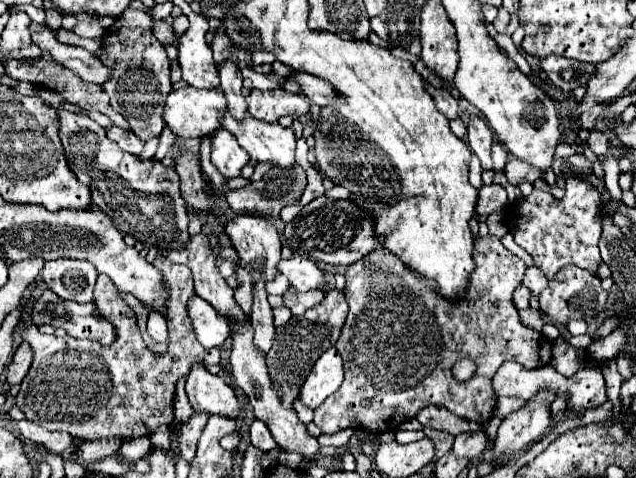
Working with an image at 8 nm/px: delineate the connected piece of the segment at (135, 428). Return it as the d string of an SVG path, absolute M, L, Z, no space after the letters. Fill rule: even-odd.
M164 255L158 257L158 263L166 263L166 285L168 285L168 289L170 289L170 301L168 301L168 333L170 333L170 345L168 345L168 353L166 353L166 355L160 355L160 357L154 357L154 355L152 355L152 351L146 347L146 343L144 343L142 337L140 337L140 331L138 331L138 323L136 323L136 315L134 315L134 311L128 307L128 303L126 303L124 299L120 299L120 293L118 293L116 285L108 279L108 275L98 275L96 289L94 289L94 303L96 303L96 307L102 311L102 315L114 323L114 327L116 327L116 343L112 343L110 347L104 347L104 345L100 345L100 343L96 343L96 341L90 341L90 339L72 339L72 337L52 337L52 335L44 335L44 333L38 331L36 325L26 327L26 329L22 331L22 339L28 341L28 343L32 345L34 361L32 361L32 367L30 367L28 375L26 375L24 381L22 381L20 393L18 393L18 397L16 397L16 405L26 413L26 419L28 419L28 421L34 421L34 423L38 423L38 425L44 425L48 431L56 431L56 429L60 429L60 431L70 433L72 437L84 437L84 439L108 439L108 437L132 439L132 437L150 435L150 433L154 433L158 427L166 425L168 429L176 429L176 431L180 433L182 455L184 455L184 459L192 461L192 457L194 457L194 453L196 453L196 443L198 443L198 439L200 439L200 435L202 435L204 425L208 423L208 417L204 417L202 413L196 413L196 415L192 415L192 419L190 419L188 423L174 427L174 407L172 407L172 393L174 393L176 381L178 381L180 377L188 377L190 365L196 363L196 359L200 359L200 361L204 359L204 347L198 343L198 339L196 339L196 335L194 335L194 331L192 331L192 321L188 319L188 309L186 309L184 303L182 303L182 299L186 299L186 305L188 305L188 299L194 295L194 287L192 287L192 271L188 271L188 267L184 267L184 265L172 263L172 261L170 261L168 257L164 257Z

